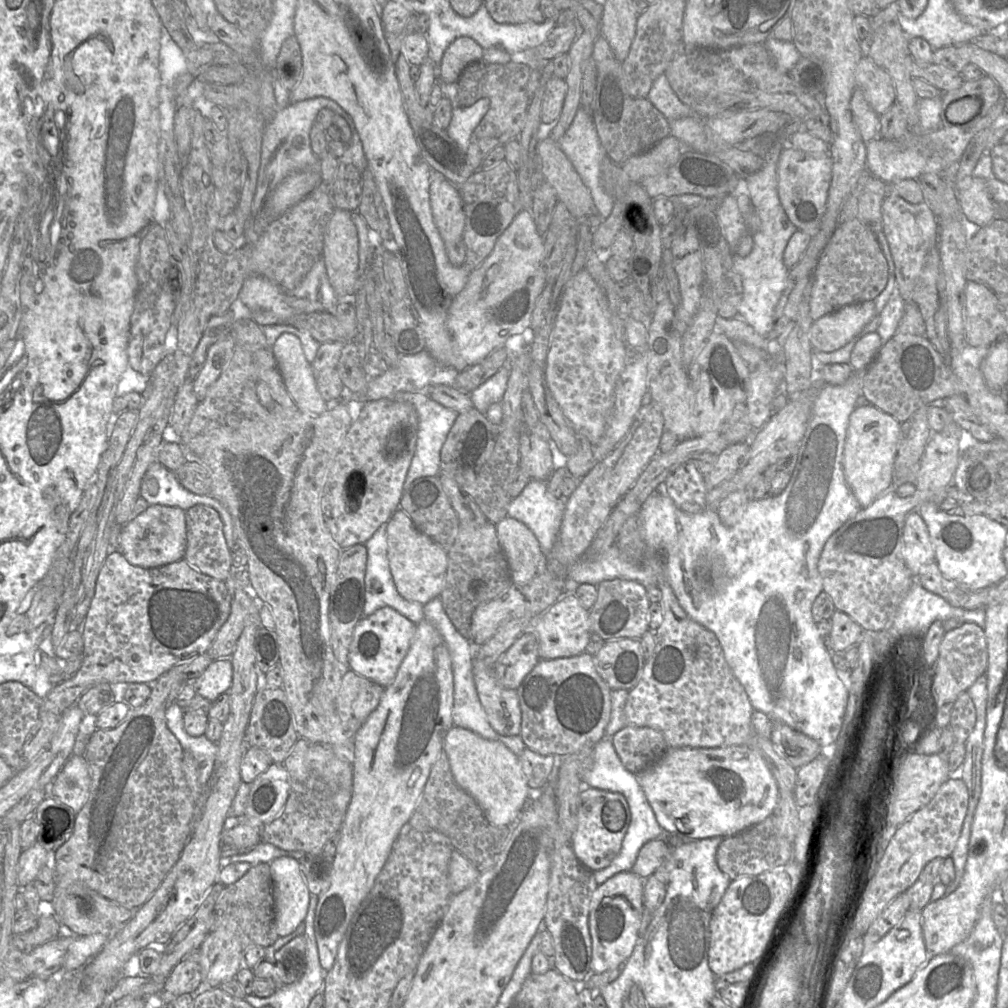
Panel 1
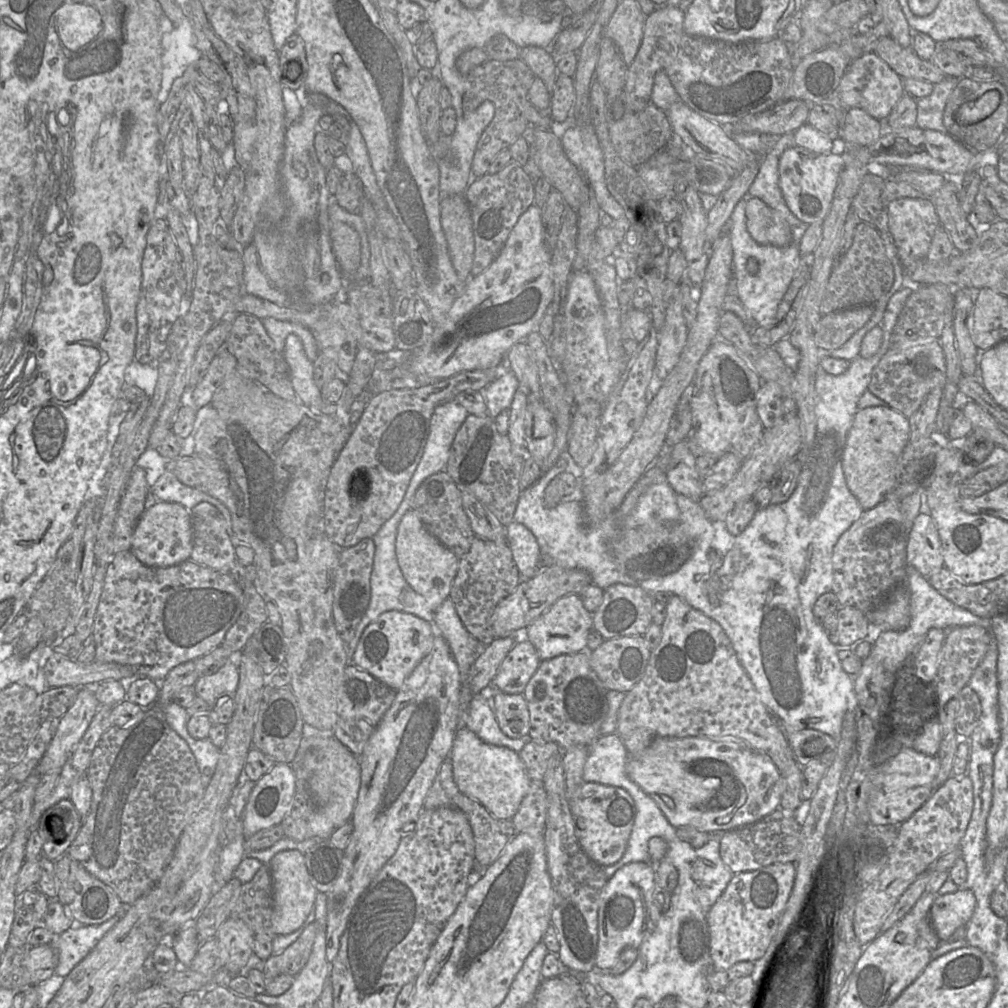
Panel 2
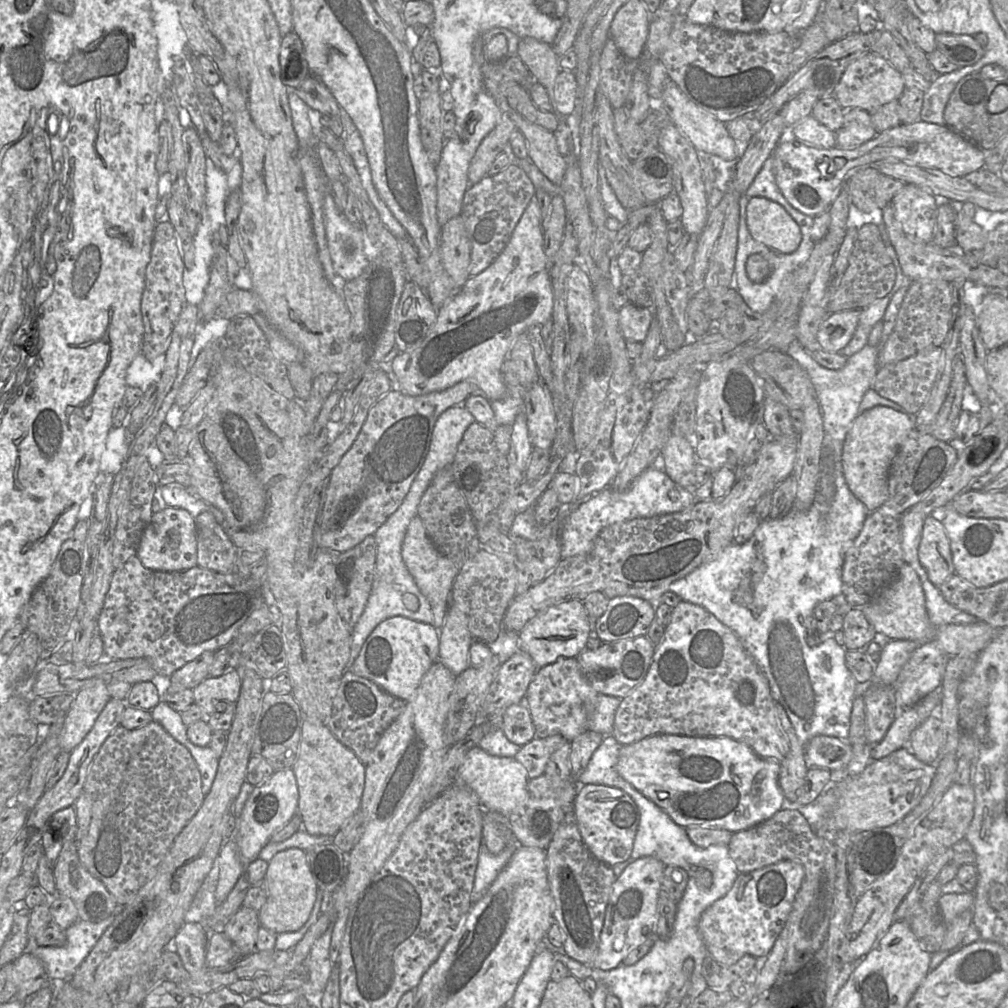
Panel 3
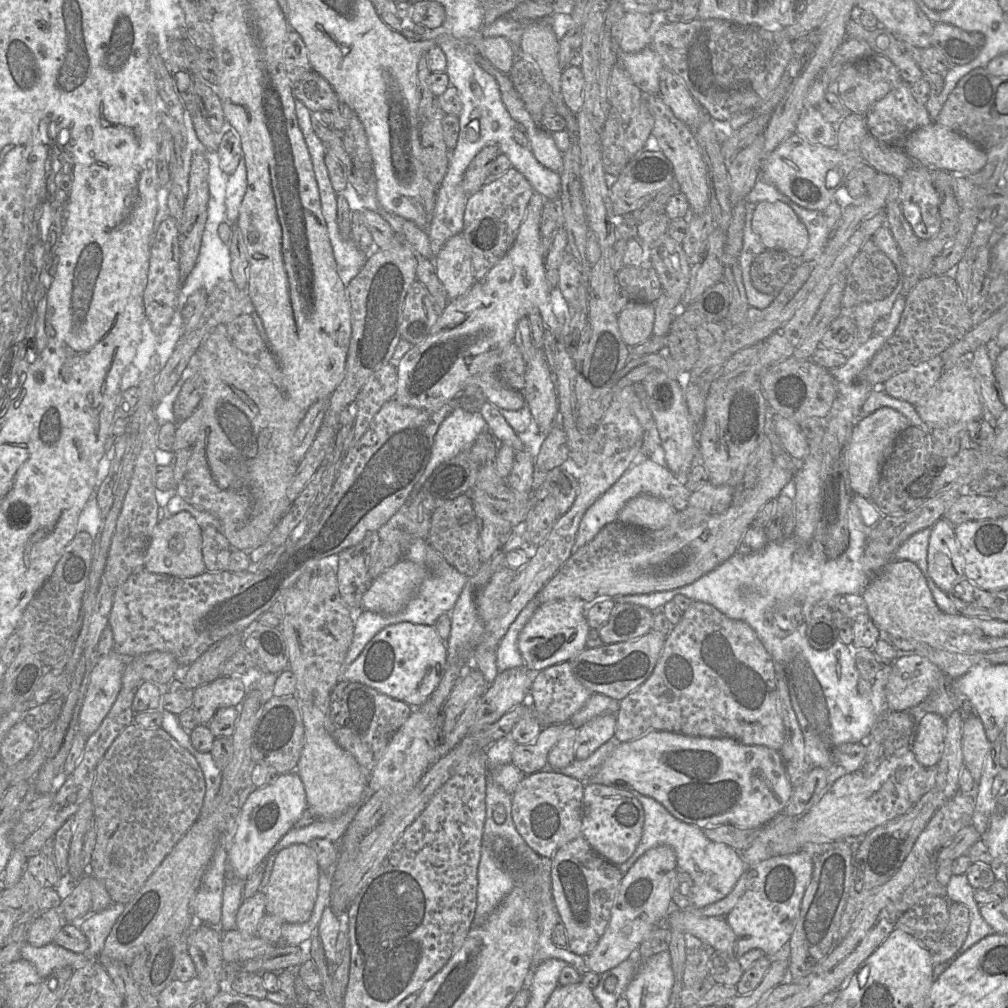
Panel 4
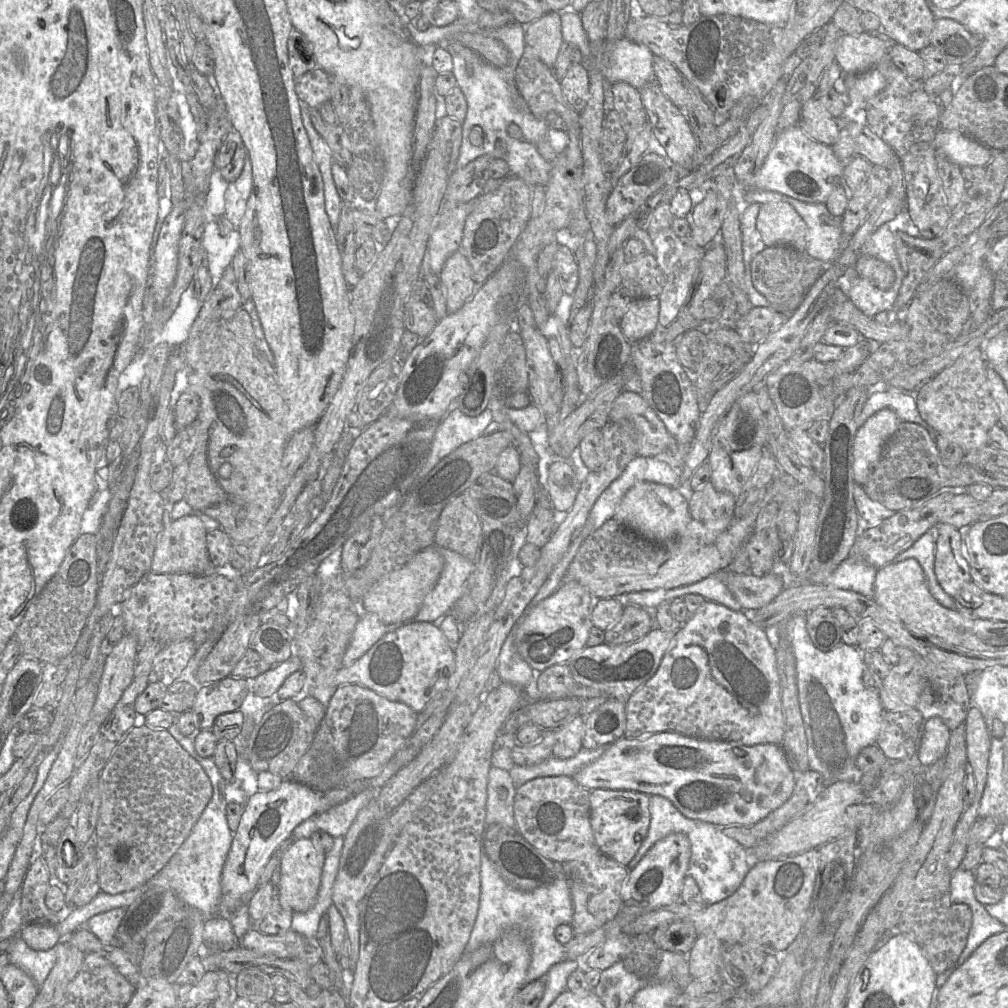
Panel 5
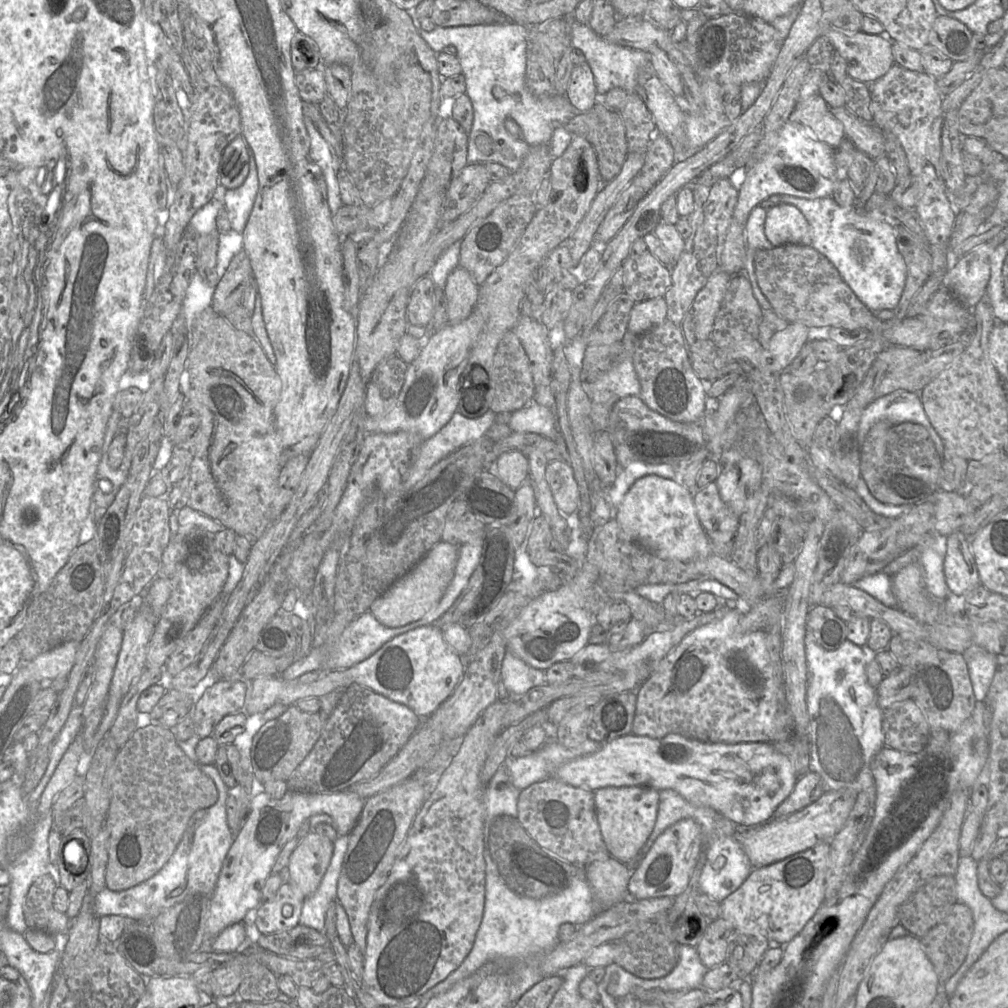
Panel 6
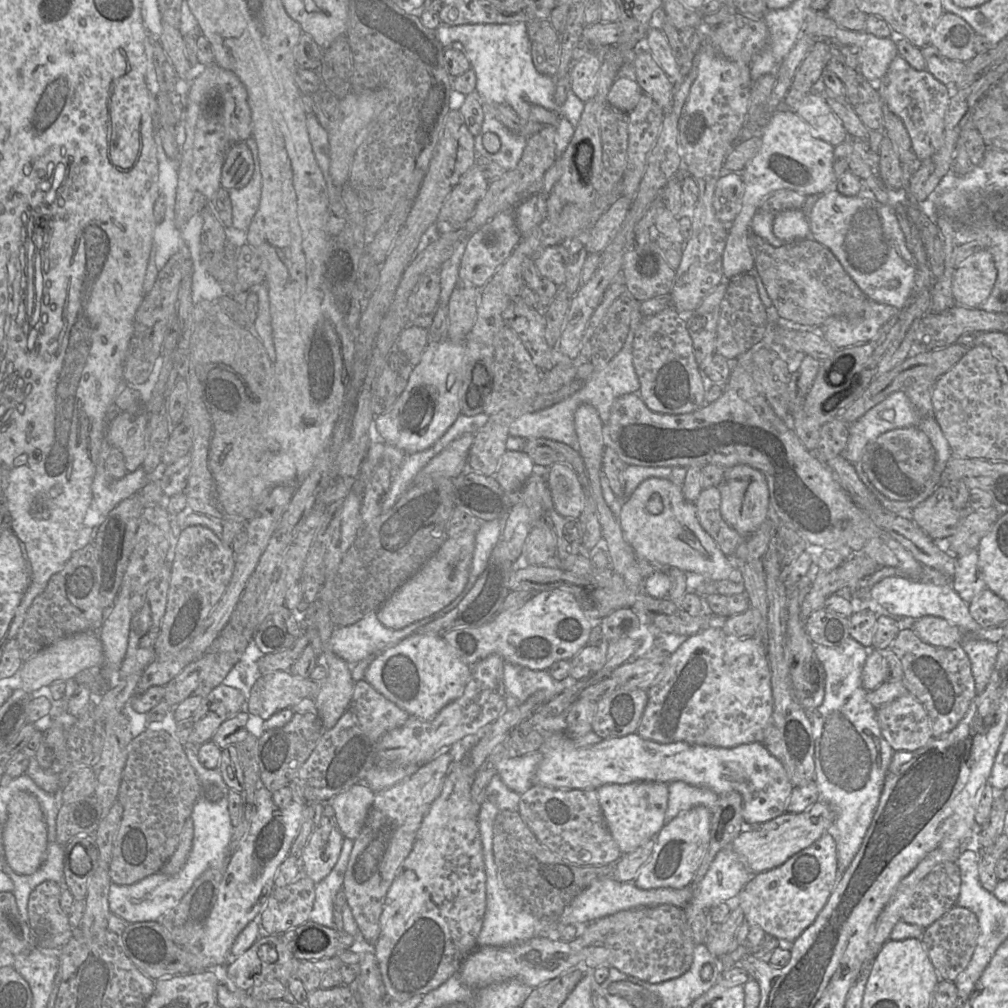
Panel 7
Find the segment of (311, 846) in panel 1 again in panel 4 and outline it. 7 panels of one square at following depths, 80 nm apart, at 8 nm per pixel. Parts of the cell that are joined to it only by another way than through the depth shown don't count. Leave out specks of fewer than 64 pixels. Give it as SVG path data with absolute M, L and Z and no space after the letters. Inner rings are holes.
M300 702L304 725L304 747L295 772L305 787L307 809L317 819L334 818L366 800L369 775L356 759L340 747L326 728L326 714L310 702Z

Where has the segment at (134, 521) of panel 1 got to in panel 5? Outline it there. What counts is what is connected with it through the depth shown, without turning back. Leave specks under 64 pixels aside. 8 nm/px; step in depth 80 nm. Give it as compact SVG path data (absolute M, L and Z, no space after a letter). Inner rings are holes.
M183 516L164 527L157 538L151 572L155 574L187 573L191 575L215 572L206 548L206 530L200 519L196 516Z

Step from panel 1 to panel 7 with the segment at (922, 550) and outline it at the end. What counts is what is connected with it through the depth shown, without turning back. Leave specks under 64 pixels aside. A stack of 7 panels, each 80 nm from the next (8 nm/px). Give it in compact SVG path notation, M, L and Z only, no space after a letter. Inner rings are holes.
M972 550L963 556L955 558L956 569L951 586L967 604L971 603L987 588L982 574L978 552Z

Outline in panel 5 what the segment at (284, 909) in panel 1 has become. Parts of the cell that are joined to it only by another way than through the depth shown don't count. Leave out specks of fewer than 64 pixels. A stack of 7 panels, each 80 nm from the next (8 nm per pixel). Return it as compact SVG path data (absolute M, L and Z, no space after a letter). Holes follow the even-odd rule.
M310 838L294 840L280 860L280 880L276 887L282 906L295 912L306 912L315 904L326 854L319 850Z

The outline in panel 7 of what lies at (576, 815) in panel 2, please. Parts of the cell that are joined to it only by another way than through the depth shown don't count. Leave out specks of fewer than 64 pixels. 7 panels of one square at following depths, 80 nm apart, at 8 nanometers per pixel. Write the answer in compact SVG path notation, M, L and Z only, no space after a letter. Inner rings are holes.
M666 783L607 784L597 789L597 796L609 831L622 854L631 853L648 840L655 838L666 824L665 813L669 797Z

